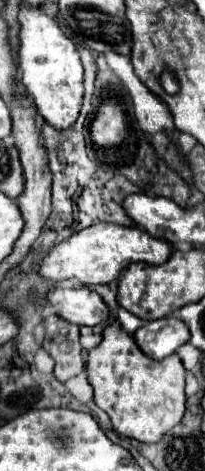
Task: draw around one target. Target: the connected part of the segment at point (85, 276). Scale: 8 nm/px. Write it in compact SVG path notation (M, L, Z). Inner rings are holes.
M94 224L80 232L74 232L68 240L52 248L52 252L42 262L42 276L64 282L78 278L82 284L108 284L114 282L130 264L162 264L170 258L172 244L166 238L156 238L136 226L118 226L118 224Z

